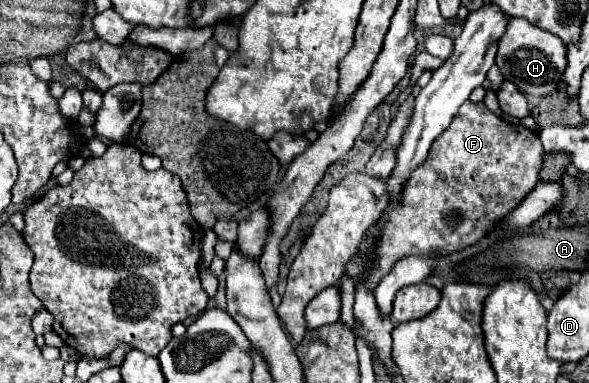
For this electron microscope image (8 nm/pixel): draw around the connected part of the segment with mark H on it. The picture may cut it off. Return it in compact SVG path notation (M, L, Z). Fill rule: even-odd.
M511 19L507 25L505 35L501 37L501 45L495 59L497 67L501 69L501 75L515 83L517 89L525 95L547 95L551 93L563 77L567 59L565 59L565 45L559 41L559 37L531 25L523 19Z

